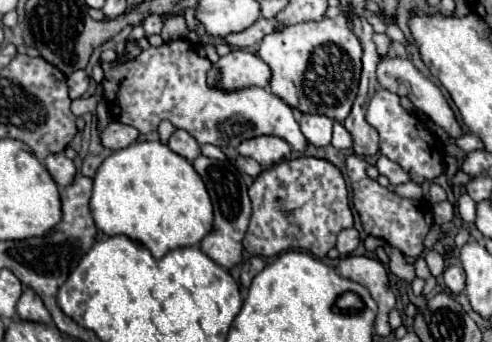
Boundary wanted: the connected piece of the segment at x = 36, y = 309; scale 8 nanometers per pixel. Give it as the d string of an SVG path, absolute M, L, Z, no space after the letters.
M24 289L22 297L18 301L16 313L22 321L36 321L36 323L46 323L46 325L52 323L52 317L50 317L48 309L44 307L42 299L32 289Z

